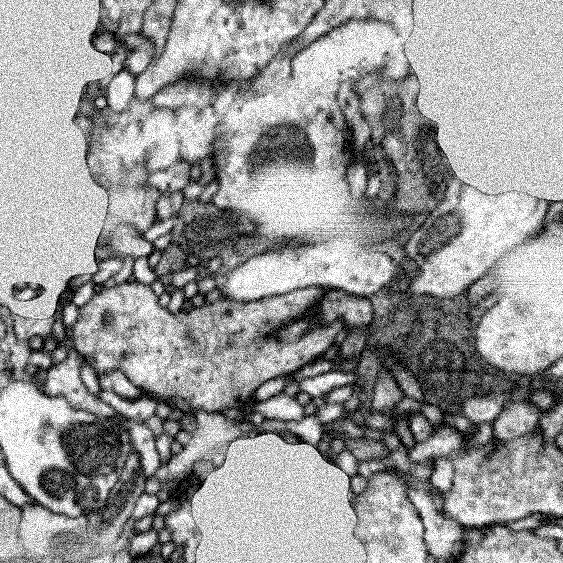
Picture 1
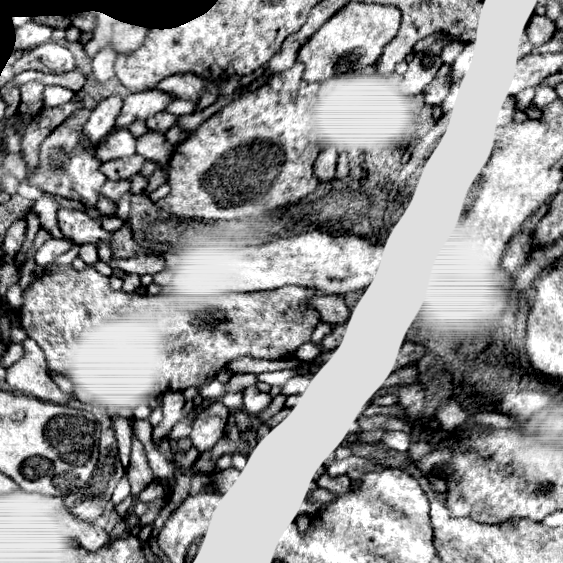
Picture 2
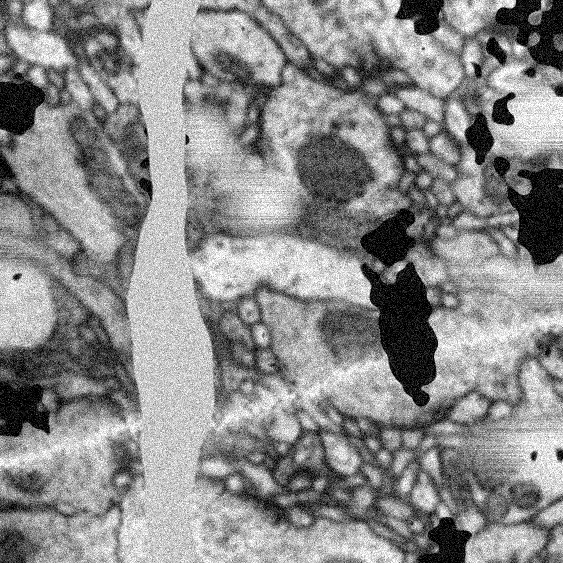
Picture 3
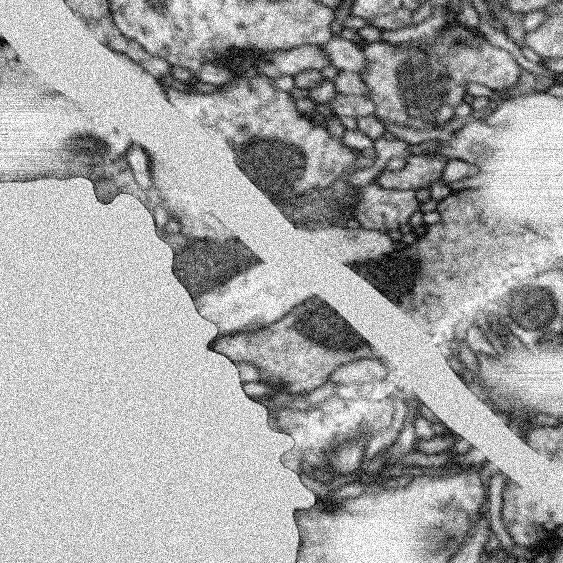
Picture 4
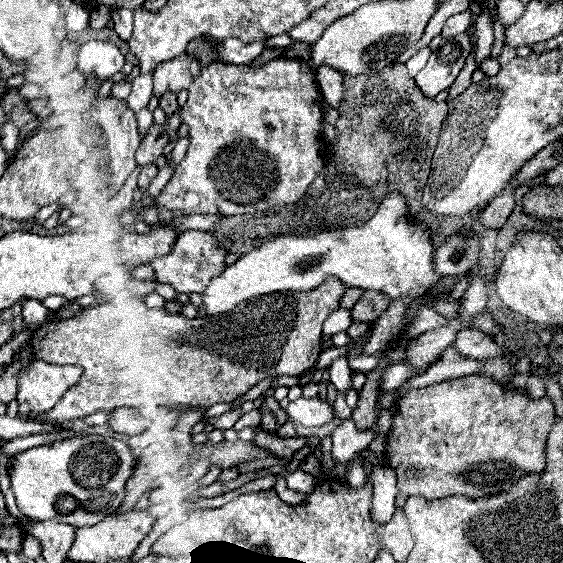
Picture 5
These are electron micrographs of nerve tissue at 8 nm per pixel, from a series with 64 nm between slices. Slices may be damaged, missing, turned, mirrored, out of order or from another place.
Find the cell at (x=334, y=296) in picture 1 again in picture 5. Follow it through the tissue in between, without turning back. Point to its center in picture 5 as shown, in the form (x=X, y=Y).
(x=349, y=301)

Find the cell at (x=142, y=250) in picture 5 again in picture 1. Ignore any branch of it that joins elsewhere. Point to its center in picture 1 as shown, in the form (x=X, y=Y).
(x=126, y=240)

